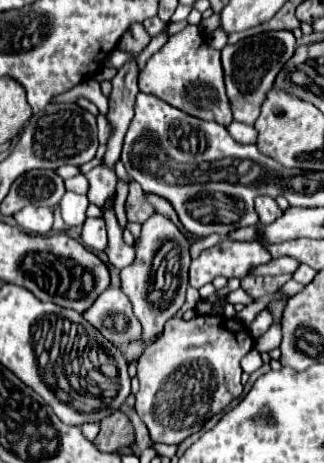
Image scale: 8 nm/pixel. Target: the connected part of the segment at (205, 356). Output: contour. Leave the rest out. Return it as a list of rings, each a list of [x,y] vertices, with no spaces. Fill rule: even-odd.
[[[198,315],[192,321],[172,317],[162,337],[140,357],[136,413],[146,423],[154,443],[182,443],[236,399],[238,389],[242,393],[240,359],[254,349],[254,339],[240,321],[222,317],[224,315]]]

